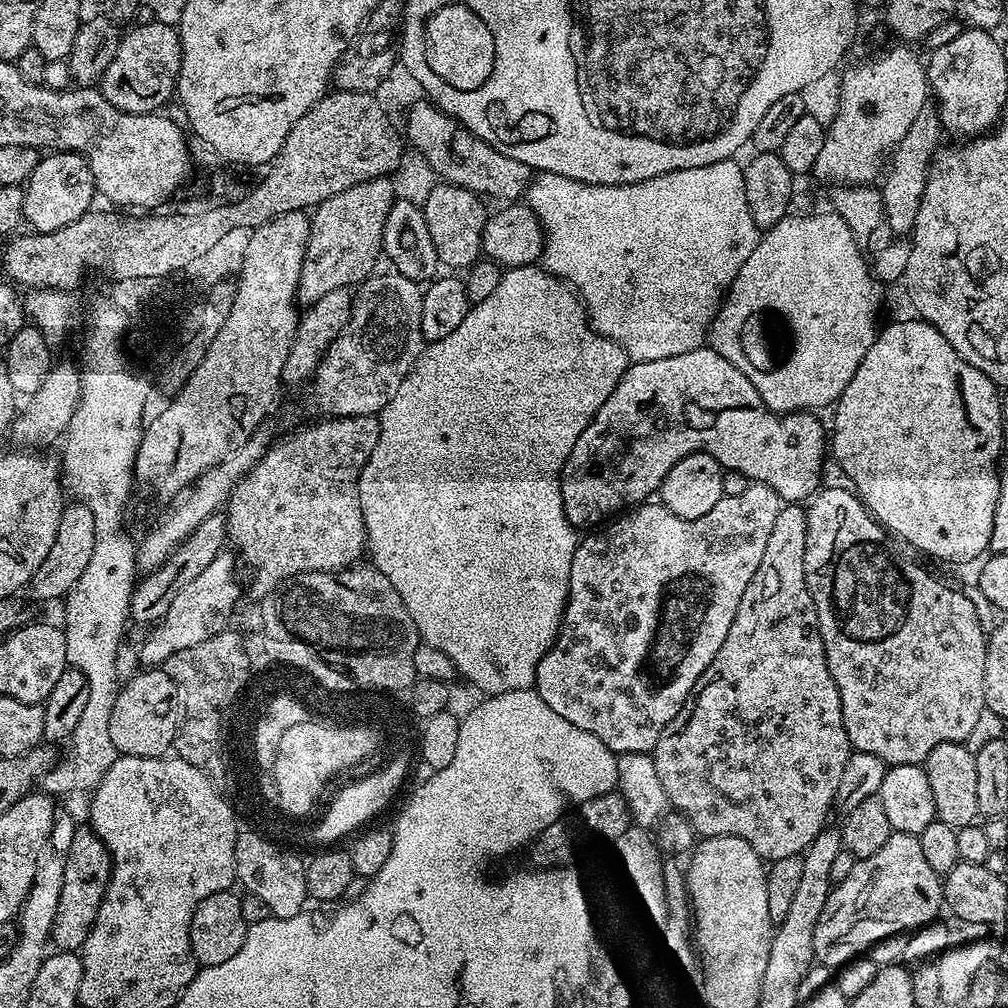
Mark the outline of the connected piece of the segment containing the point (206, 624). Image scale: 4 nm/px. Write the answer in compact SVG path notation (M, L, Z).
M231 551L219 552L214 562L210 562L210 566L206 566L206 570L202 570L202 574L194 578L194 582L178 590L174 602L170 602L170 610L166 610L163 618L149 631L153 632L145 638L144 645L140 648L140 660L144 663L141 665L162 666L178 650L206 642L229 627L228 619L240 600L236 564L238 565L237 557Z

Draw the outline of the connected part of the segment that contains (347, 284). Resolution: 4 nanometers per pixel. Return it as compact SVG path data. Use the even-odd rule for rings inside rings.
M388 176L352 186L332 198L327 198L311 213L310 238L302 258L300 285L296 303L307 306L318 302L330 290L351 289L373 275L376 259L382 256L383 228L392 204L397 201L395 186Z

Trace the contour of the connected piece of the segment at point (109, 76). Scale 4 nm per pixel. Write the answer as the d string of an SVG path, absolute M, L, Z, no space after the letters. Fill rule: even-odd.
M157 23L136 24L127 31L121 35L114 62L110 62L98 87L110 106L130 114L152 114L176 96L182 66L180 34L171 24Z

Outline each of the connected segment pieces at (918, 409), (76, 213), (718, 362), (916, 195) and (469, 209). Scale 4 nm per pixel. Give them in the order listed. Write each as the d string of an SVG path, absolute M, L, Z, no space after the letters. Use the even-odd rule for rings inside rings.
M919 318L911 319L896 320L885 328L883 325L877 331L875 342L870 346L870 350L866 350L866 358L862 358L854 378L850 378L850 386L846 386L846 390L834 405L836 417L832 420L832 428L830 424L830 456L840 463L842 470L846 470L850 478L854 478L855 493L864 503L864 507L897 541L905 540L910 547L917 548L936 560L945 560L948 564L964 564L967 560L976 559L979 561L988 552L990 530L994 530L994 506L998 506L1000 485L998 465L1000 451L1006 446L1006 437L1002 434L1001 393L996 383L986 378L986 374L982 374L982 370L970 366L970 362L966 362L956 353L954 346L946 342L946 338L935 326Z
M52 150L47 153L34 166L34 170L28 176L24 189L24 218L33 233L53 232L62 230L62 226L70 226L78 218L82 218L93 207L92 199L97 199L94 174L90 174L90 166L86 158L78 152L61 152Z
M707 346L686 354L674 354L674 358L629 363L618 386L614 386L614 394L602 402L602 410L598 410L586 430L578 434L578 442L574 442L574 450L570 450L570 458L566 458L560 471L566 518L573 528L584 530L643 504L651 492L652 495L659 493L660 483L676 463L702 451L714 457L721 468L737 471L749 482L768 484L781 501L807 501L821 487L820 471L826 459L826 428L816 416L819 415L808 410L780 415L772 412L762 402L758 390L754 390L750 378Z
M929 102L918 110L918 118L906 130L906 134L891 149L892 161L887 161L884 184L880 188L880 197L884 199L884 220L896 234L911 233L914 222L918 218L918 206L922 206L922 194L926 190L926 178L932 165L932 158L941 147L942 129L940 113L935 103Z
M436 182L430 190L422 209L430 238L437 250L437 258L445 269L467 270L481 259L482 230L489 217L489 213L484 212L484 204L485 201L476 193L457 184Z

